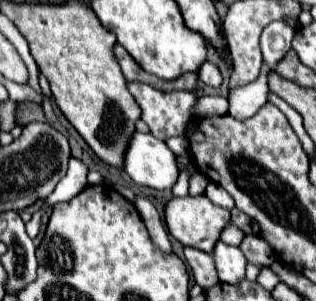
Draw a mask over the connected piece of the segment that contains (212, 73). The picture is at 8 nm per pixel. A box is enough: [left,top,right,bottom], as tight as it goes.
[200,62,222,88]

